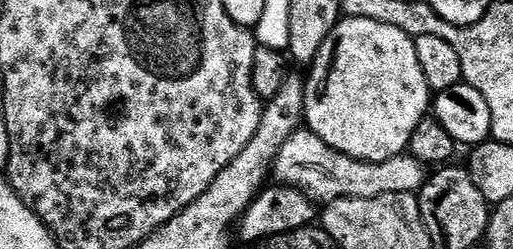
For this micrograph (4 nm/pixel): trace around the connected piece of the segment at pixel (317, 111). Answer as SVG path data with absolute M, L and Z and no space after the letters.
M342 17L307 74L303 119L315 136L361 161L385 161L408 147L417 105L430 88L419 68L413 38L403 28L370 18Z

